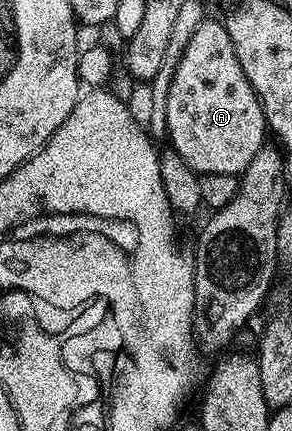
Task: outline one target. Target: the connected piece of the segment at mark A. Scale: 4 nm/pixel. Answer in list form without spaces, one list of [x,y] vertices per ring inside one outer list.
[[[205,20],[200,23],[198,30],[191,37],[189,44],[185,48],[185,52],[182,54],[181,60],[177,64],[177,71],[174,72],[173,80],[169,84],[169,90],[165,100],[165,124],[167,126],[166,138],[170,143],[171,149],[176,150],[178,156],[182,156],[182,160],[186,160],[186,164],[190,164],[190,168],[201,176],[206,174],[235,174],[239,176],[243,174],[244,169],[250,164],[250,160],[254,160],[256,153],[266,145],[268,125],[264,119],[260,97],[254,92],[250,80],[246,80],[246,72],[242,72],[242,64],[238,64],[238,56],[234,52],[234,44],[228,35],[228,27],[223,21],[211,22],[211,20]]]

